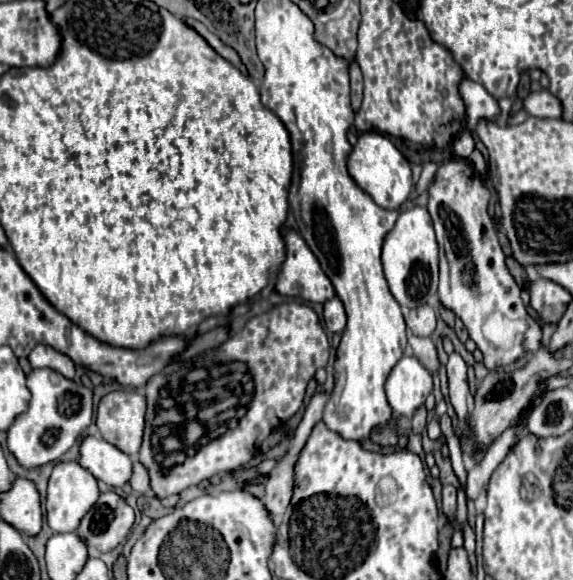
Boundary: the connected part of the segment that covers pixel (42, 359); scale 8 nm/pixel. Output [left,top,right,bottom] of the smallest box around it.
[28,344,74,380]

